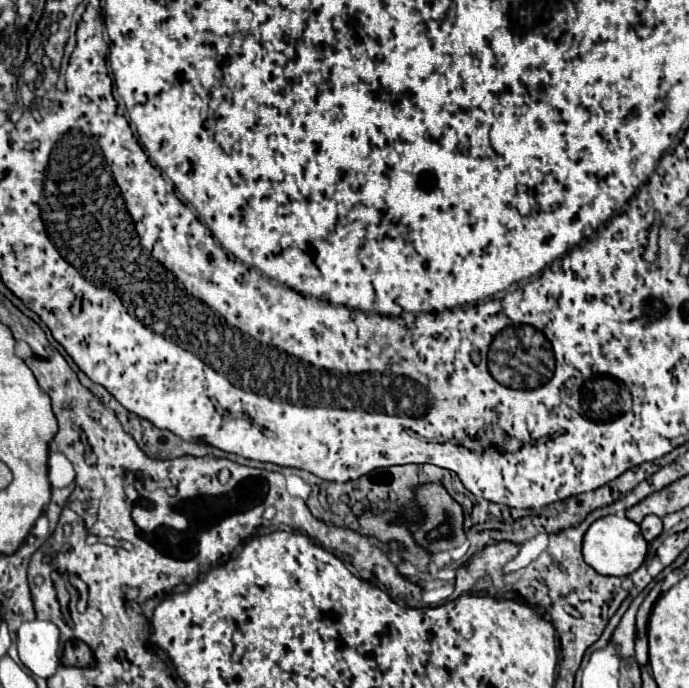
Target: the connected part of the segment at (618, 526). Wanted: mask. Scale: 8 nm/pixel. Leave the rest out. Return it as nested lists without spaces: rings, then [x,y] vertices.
[[[606,516],[596,520],[584,536],[584,562],[602,576],[630,576],[636,572],[648,552],[648,544],[640,532],[640,526],[626,516]]]

